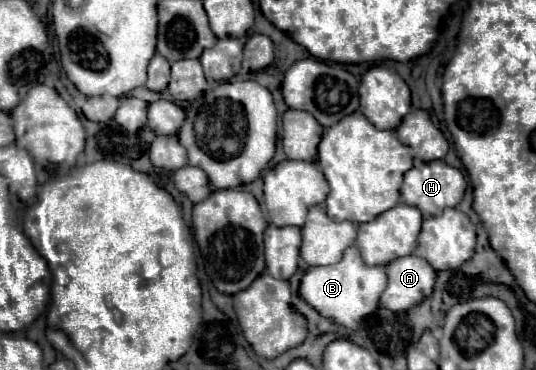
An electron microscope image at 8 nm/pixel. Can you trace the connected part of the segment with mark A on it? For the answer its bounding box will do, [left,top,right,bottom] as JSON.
[381,254,437,312]

